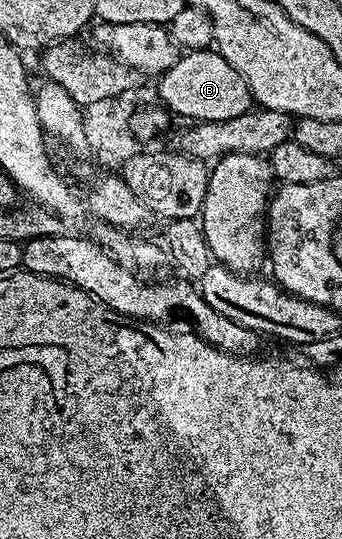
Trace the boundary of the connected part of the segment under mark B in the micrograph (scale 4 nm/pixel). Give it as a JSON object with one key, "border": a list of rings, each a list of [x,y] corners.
{"border":[[[210,47],[185,52],[179,56],[176,64],[167,73],[161,74],[159,81],[162,81],[158,85],[158,93],[163,101],[161,104],[167,110],[175,109],[182,117],[194,117],[190,119],[198,123],[232,119],[236,115],[244,115],[252,107],[252,96],[249,86],[246,85],[246,78],[236,72],[218,52]]]}

